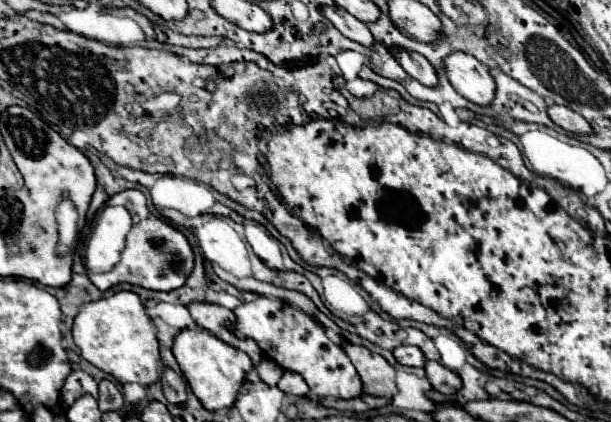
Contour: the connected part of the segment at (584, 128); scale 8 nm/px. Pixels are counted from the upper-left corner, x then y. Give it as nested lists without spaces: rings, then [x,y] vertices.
[[[557,103],[549,105],[549,107],[547,107],[547,115],[549,115],[549,119],[551,119],[555,125],[563,127],[563,129],[569,131],[569,133],[575,133],[575,135],[589,135],[589,133],[593,133],[591,125],[589,125],[579,113],[571,111],[571,109],[565,107],[565,105],[557,105]]]

